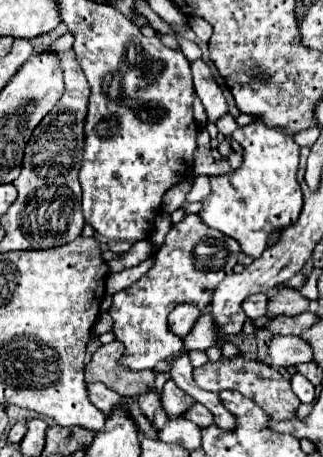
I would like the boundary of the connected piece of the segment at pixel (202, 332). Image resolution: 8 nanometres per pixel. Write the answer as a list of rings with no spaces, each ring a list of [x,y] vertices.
[[[209,312],[201,314],[193,326],[193,330],[183,338],[187,350],[207,350],[215,344],[221,344],[221,338],[217,338],[217,332],[213,330],[213,324],[209,322]]]

